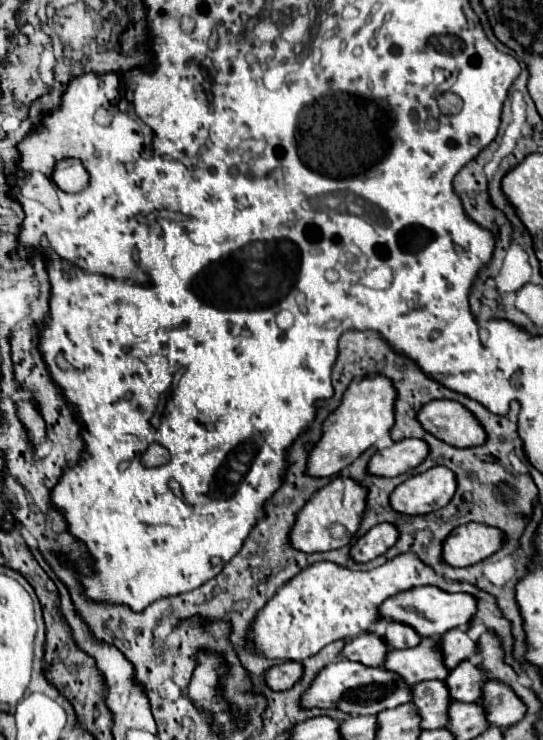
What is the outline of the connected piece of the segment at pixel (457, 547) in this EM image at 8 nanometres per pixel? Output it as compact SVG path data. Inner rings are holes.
M464 524L454 528L442 544L442 562L462 568L472 566L498 550L498 542L502 542L502 534L486 524Z

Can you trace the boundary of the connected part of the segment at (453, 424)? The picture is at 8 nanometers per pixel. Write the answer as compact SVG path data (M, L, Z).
M428 402L420 408L416 420L426 432L456 448L480 446L486 440L486 432L478 426L478 420L458 402Z

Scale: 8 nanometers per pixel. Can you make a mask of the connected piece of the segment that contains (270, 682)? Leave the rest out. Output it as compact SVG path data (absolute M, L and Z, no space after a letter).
M282 662L282 664L276 664L276 666L266 670L264 682L270 690L278 692L278 690L292 688L292 684L298 682L300 676L302 676L302 664L300 662Z

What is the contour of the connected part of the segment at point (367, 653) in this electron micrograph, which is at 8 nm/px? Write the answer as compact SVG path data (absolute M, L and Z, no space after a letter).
M360 634L358 638L346 642L342 648L342 656L346 660L360 662L364 666L380 666L384 662L386 652L386 644L374 634Z

